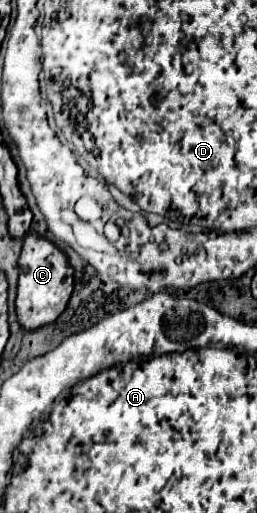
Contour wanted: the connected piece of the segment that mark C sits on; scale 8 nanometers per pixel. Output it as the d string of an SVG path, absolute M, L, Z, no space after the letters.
M30 231L24 239L24 249L18 259L18 267L20 267L18 295L16 295L18 323L26 331L34 331L34 329L52 325L66 309L66 303L74 289L74 277L72 277L74 271L68 265L66 255L60 249L56 249L50 241Z

